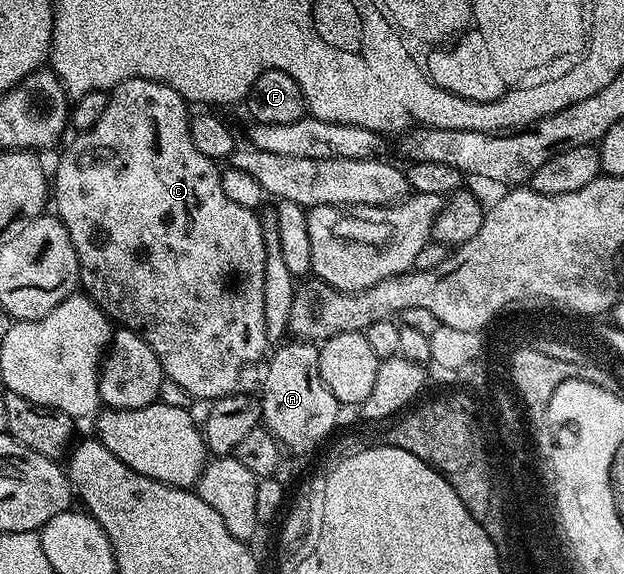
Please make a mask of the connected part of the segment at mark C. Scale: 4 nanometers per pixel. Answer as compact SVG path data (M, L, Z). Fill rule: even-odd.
M152 79L121 81L111 88L109 105L105 105L105 113L98 119L97 125L88 131L78 132L74 136L76 139L64 149L55 167L55 175L53 171L53 211L65 229L69 229L73 249L79 258L79 282L87 298L93 300L107 314L107 318L120 328L136 331L147 342L149 349L157 353L157 361L161 361L164 376L170 382L172 379L181 390L188 391L192 400L214 401L223 395L232 394L238 388L235 386L243 370L259 358L262 360L269 351L265 333L265 237L260 216L254 210L237 205L225 197L220 168L216 160L205 157L205 153L200 153L197 145L193 145L193 137L189 133L190 124L187 100L169 85Z

